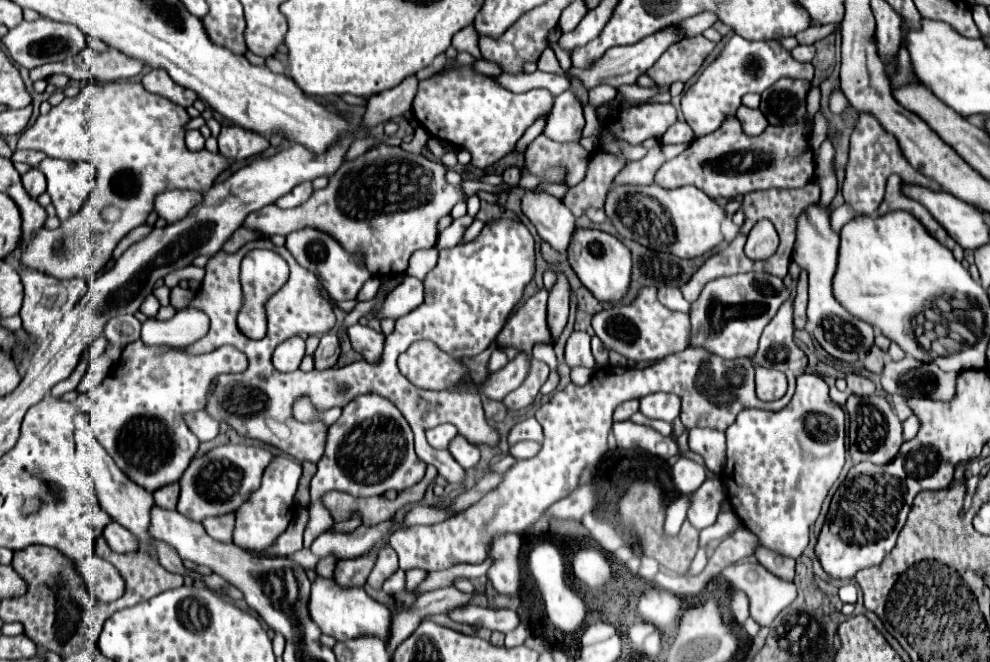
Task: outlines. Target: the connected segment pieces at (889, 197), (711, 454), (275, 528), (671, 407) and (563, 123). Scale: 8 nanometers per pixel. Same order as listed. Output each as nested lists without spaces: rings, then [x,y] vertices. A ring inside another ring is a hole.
[[[890,176],[890,178],[888,178],[886,196],[884,196],[884,202],[882,202],[880,208],[878,208],[878,214],[888,214],[888,212],[896,212],[896,210],[906,210],[906,212],[910,212],[912,216],[916,216],[916,218],[924,224],[924,228],[926,228],[940,244],[946,244],[946,248],[952,250],[952,254],[954,254],[956,260],[962,260],[962,252],[964,252],[964,250],[948,236],[948,232],[946,232],[944,228],[940,228],[940,224],[932,218],[932,214],[930,214],[922,204],[918,204],[918,202],[912,200],[912,198],[908,198],[902,188],[904,188],[904,184],[902,184],[900,176]]]
[[[690,428],[690,450],[704,456],[706,468],[714,474],[720,474],[720,470],[726,464],[726,434],[714,428]]]
[[[276,456],[268,464],[268,468],[264,470],[264,478],[262,478],[258,492],[252,498],[248,498],[236,510],[236,526],[234,526],[234,544],[236,546],[240,546],[244,550],[250,550],[250,552],[262,552],[262,550],[266,550],[278,538],[278,534],[282,534],[286,530],[286,526],[290,524],[290,520],[296,514],[294,495],[296,494],[296,488],[298,488],[300,476],[302,476],[302,468],[300,468],[300,464],[296,464],[296,460],[292,462],[290,458]],[[266,516],[270,520],[266,520]],[[274,516],[278,516],[278,520],[274,520]]]
[[[650,394],[640,400],[640,412],[654,420],[674,422],[680,416],[680,400],[676,394]]]
[[[568,92],[560,94],[554,100],[554,106],[548,114],[548,124],[544,134],[556,142],[578,142],[584,128],[582,106],[576,104],[576,98]]]

